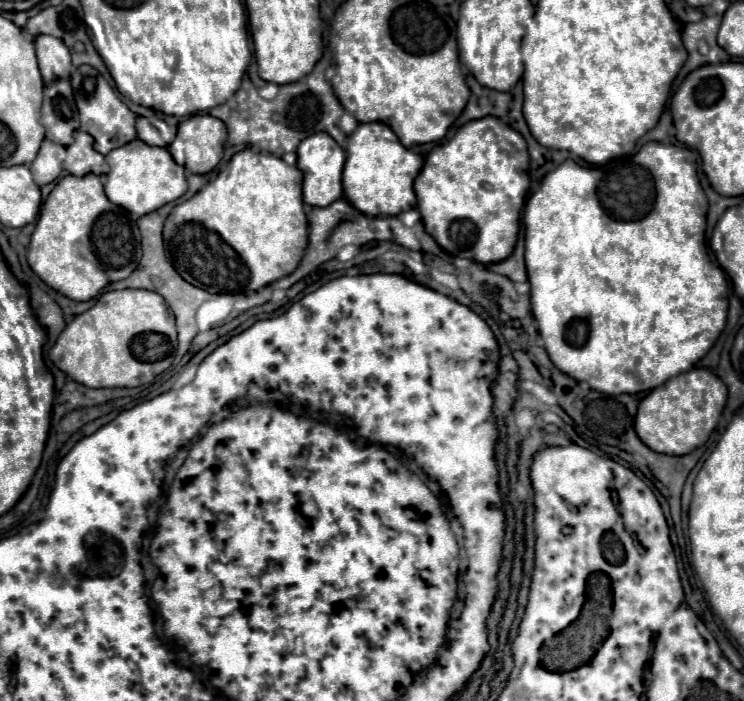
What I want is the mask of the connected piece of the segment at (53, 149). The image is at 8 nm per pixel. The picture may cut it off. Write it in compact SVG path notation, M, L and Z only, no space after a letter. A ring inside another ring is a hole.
M50 140L42 142L38 156L30 166L30 172L32 172L38 186L50 184L52 180L56 180L60 176L62 156L64 156L64 148L60 144L50 142Z

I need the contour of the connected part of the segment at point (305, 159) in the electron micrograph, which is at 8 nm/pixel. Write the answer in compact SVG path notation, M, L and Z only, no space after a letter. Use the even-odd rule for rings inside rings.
M316 132L304 138L298 146L298 168L304 174L302 190L304 202L310 206L328 206L334 200L342 198L342 168L346 162L344 150L336 144L336 140L326 132Z

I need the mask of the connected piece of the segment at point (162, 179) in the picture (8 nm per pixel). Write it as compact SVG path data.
M132 140L132 144L126 144L124 148L116 148L106 154L106 160L110 166L110 172L104 178L104 190L108 200L136 216L154 212L156 208L180 198L186 192L184 168L180 168L172 160L166 148L148 146L142 140Z

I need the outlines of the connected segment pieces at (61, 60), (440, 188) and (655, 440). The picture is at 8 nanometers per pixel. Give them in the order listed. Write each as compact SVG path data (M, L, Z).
M39 35L34 44L38 68L46 84L70 76L70 52L64 48L64 44L60 44L60 40L50 35Z
M486 116L464 124L452 140L438 144L425 157L424 168L414 180L418 210L426 232L452 256L478 264L494 264L508 258L520 232L521 216L530 189L529 155L524 138L500 118Z
M694 368L668 380L660 388L654 388L640 402L634 430L650 450L670 456L684 456L710 438L726 404L726 396L728 390L716 374L706 368Z

